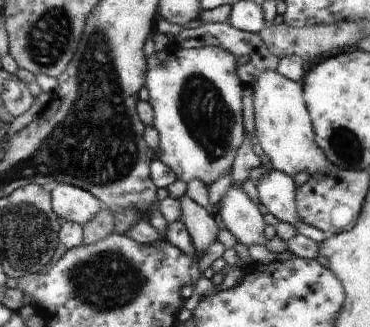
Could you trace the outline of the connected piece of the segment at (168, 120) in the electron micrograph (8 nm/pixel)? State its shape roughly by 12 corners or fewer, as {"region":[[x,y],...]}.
{"region":[[219,47],[148,60],[157,159],[213,184],[243,142]]}

